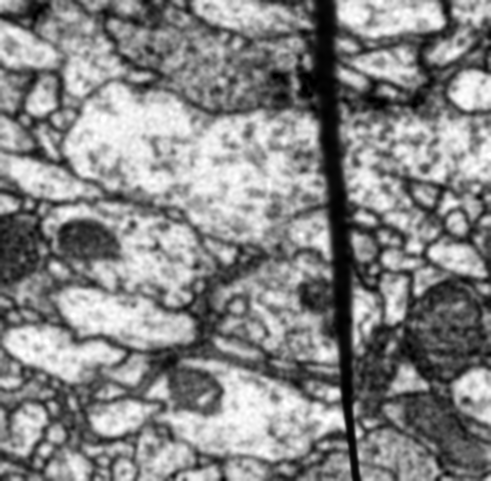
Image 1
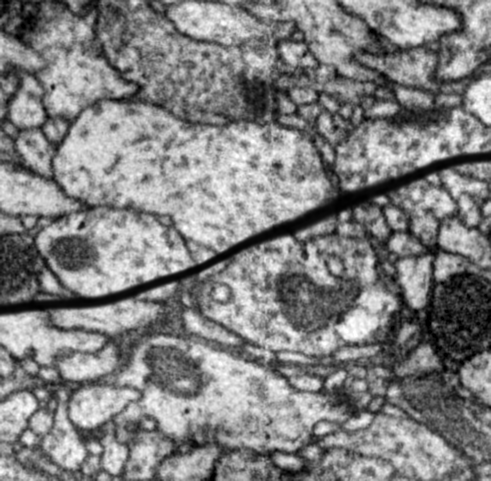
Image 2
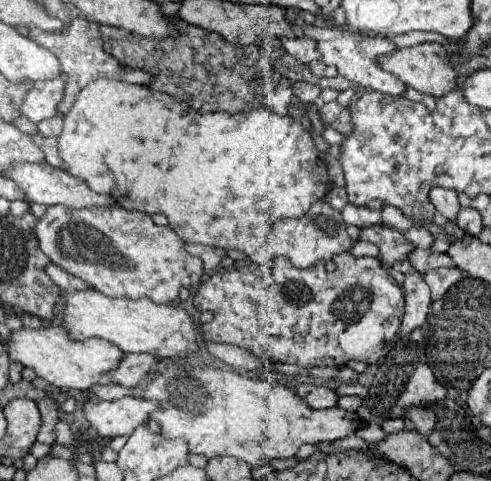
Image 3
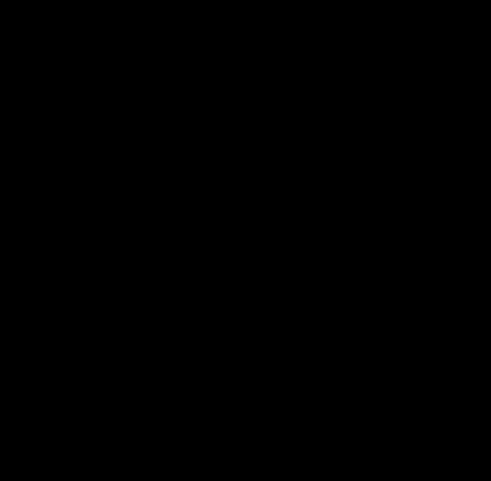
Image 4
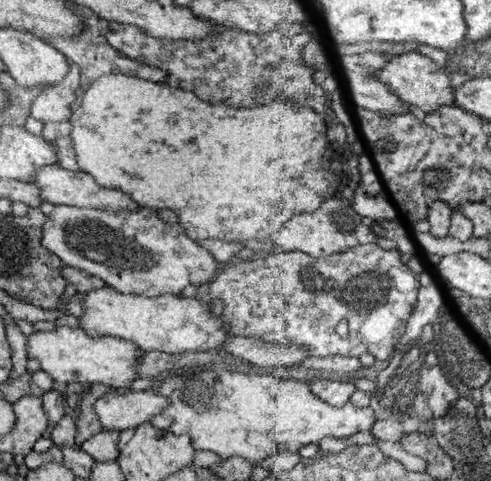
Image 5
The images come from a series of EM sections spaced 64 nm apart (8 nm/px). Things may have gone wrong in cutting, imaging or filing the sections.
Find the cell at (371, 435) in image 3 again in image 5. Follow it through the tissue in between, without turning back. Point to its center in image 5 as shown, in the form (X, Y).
(389, 431)

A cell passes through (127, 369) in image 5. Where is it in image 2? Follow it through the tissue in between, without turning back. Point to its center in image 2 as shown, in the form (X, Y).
(23, 330)

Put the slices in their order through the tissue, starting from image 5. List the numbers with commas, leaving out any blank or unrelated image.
5, 3, 1, 2

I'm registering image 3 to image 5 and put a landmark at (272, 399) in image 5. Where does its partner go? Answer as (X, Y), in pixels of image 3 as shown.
(263, 405)

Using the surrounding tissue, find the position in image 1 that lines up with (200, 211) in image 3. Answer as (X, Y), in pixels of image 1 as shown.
(216, 209)

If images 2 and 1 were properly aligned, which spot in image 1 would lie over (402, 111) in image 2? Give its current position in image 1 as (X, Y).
(376, 101)

